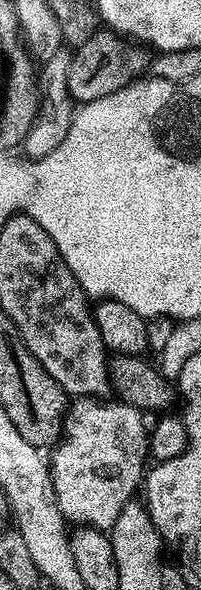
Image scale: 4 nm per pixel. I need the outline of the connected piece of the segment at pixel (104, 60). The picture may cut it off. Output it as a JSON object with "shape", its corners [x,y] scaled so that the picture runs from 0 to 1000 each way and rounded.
{"shape":[[[483,53],[418,78],[363,85],[338,107],[338,154],[373,175],[517,168],[627,144],[662,144],[731,122],[736,90],[721,81],[612,66],[562,53]]]}

